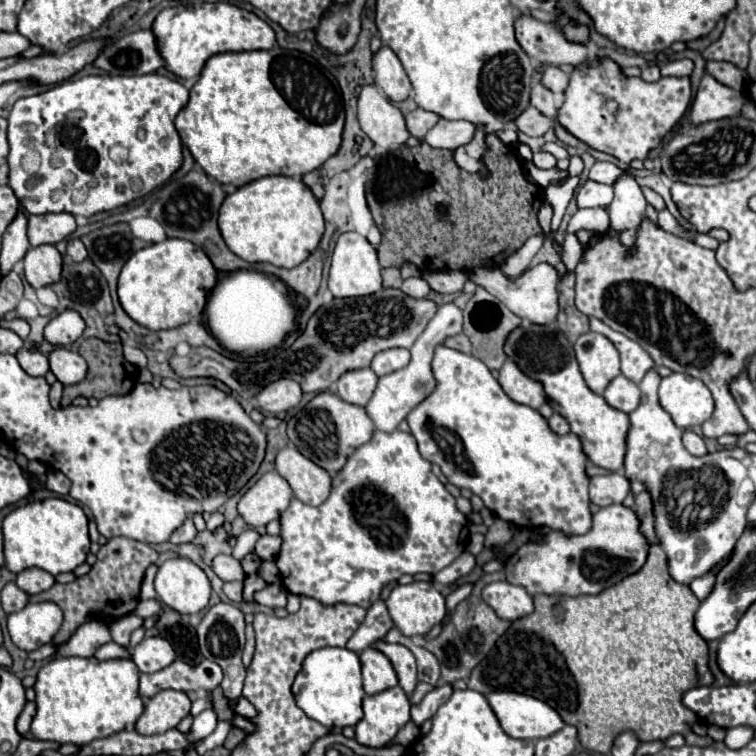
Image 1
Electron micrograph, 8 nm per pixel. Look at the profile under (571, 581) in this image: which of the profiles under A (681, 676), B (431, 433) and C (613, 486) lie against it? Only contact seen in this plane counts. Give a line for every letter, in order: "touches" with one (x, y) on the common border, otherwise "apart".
A: touches (621, 579)
B: touches (575, 535)
C: touches (612, 504)

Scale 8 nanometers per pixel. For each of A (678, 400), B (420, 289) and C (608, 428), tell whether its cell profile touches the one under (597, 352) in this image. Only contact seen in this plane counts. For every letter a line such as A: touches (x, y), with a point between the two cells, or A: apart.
A: apart
B: apart
C: touches (582, 374)

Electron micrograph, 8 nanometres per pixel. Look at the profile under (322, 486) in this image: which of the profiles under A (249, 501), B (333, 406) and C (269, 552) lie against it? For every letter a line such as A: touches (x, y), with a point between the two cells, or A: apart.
A: touches (287, 482)
B: touches (310, 459)
C: apart

